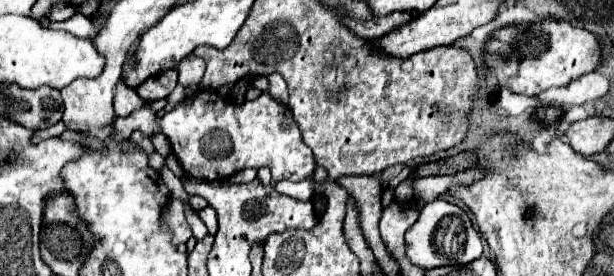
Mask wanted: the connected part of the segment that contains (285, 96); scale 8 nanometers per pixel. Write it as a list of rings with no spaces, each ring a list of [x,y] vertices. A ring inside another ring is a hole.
[[[278,72],[271,73],[267,76],[269,88],[267,90],[271,98],[287,105],[289,99],[288,87],[284,78]]]

